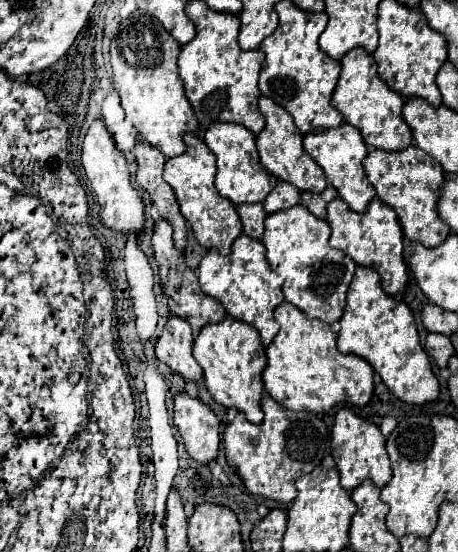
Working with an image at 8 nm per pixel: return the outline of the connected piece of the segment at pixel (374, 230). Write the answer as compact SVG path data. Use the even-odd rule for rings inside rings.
M340 197L332 199L326 207L328 215L326 221L330 223L332 235L330 235L330 245L336 249L342 249L346 255L350 255L358 265L372 267L374 271L380 273L382 279L382 289L388 295L400 295L406 289L408 273L406 273L406 263L402 259L402 241L404 233L398 225L396 213L384 205L380 199L370 201L364 213L352 211Z

